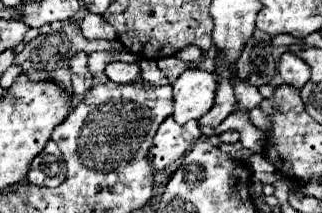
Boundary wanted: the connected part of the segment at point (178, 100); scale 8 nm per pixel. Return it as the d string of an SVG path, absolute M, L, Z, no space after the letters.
M187 69L173 83L175 111L173 117L177 123L187 123L191 119L203 117L215 103L217 79L215 73L203 69Z

